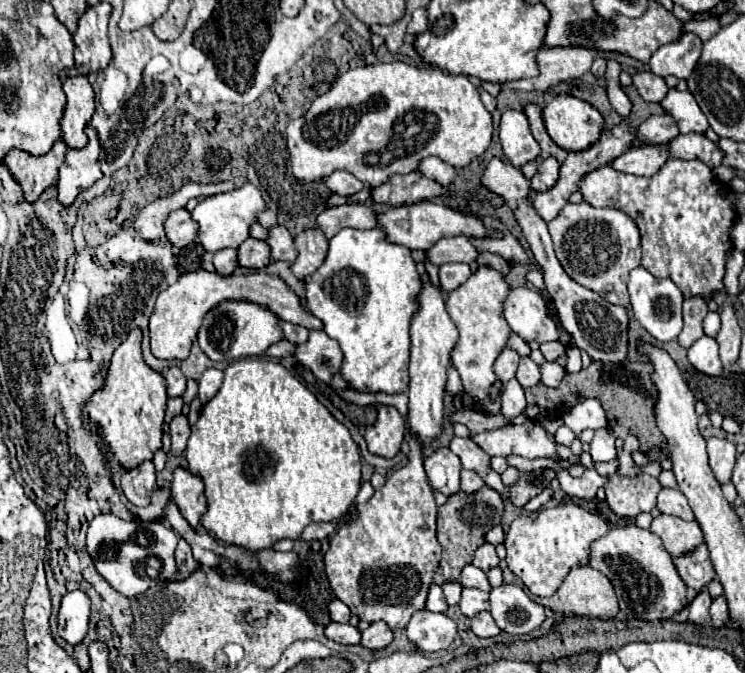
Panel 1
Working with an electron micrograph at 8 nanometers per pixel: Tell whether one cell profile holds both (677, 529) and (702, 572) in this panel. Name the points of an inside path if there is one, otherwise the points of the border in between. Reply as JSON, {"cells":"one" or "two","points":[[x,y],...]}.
{"cells":"two","points":[[672,557],[686,555],[687,552],[694,551],[694,549],[698,547],[699,544],[704,543]]}

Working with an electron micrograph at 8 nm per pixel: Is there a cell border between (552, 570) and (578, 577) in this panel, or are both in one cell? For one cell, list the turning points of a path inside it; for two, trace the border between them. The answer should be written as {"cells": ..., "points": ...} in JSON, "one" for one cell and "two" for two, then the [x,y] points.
{"cells":"two","points":[[508,567],[515,576],[521,578],[531,594],[539,597],[549,597],[557,592],[563,580],[565,580],[573,568],[586,564]]}

